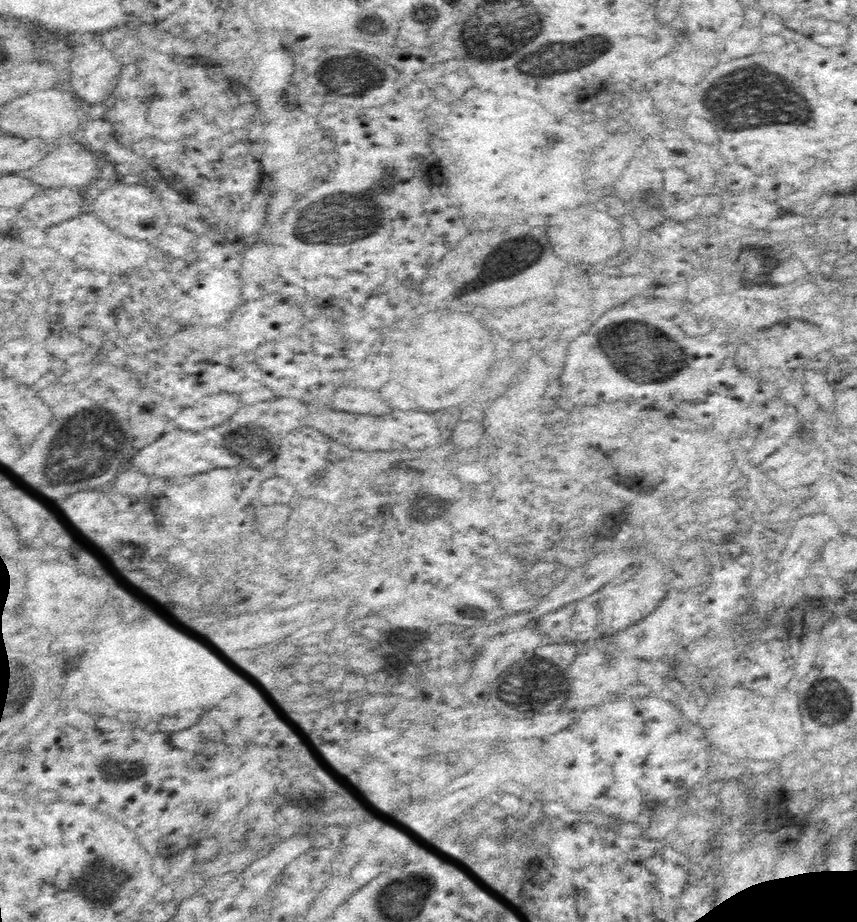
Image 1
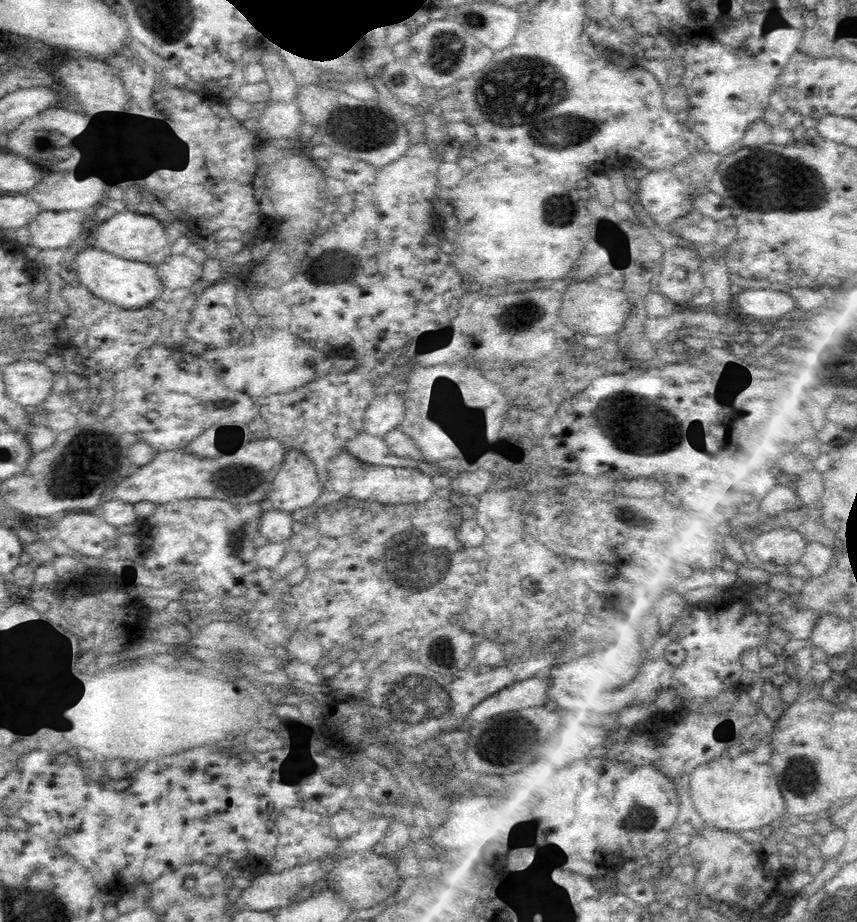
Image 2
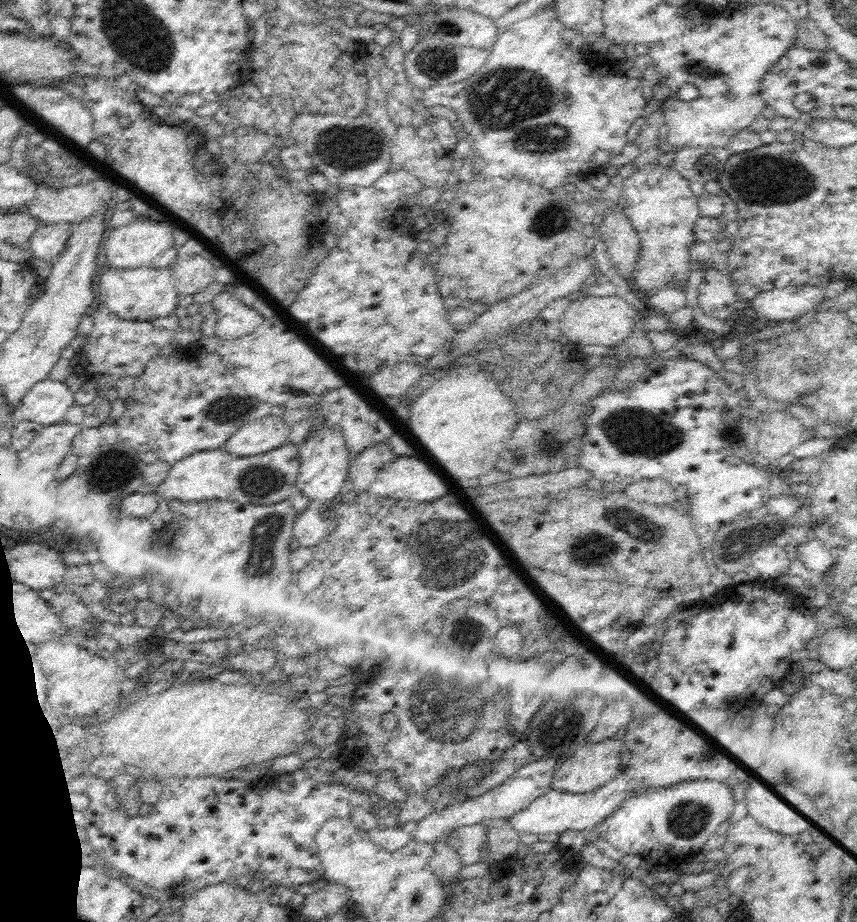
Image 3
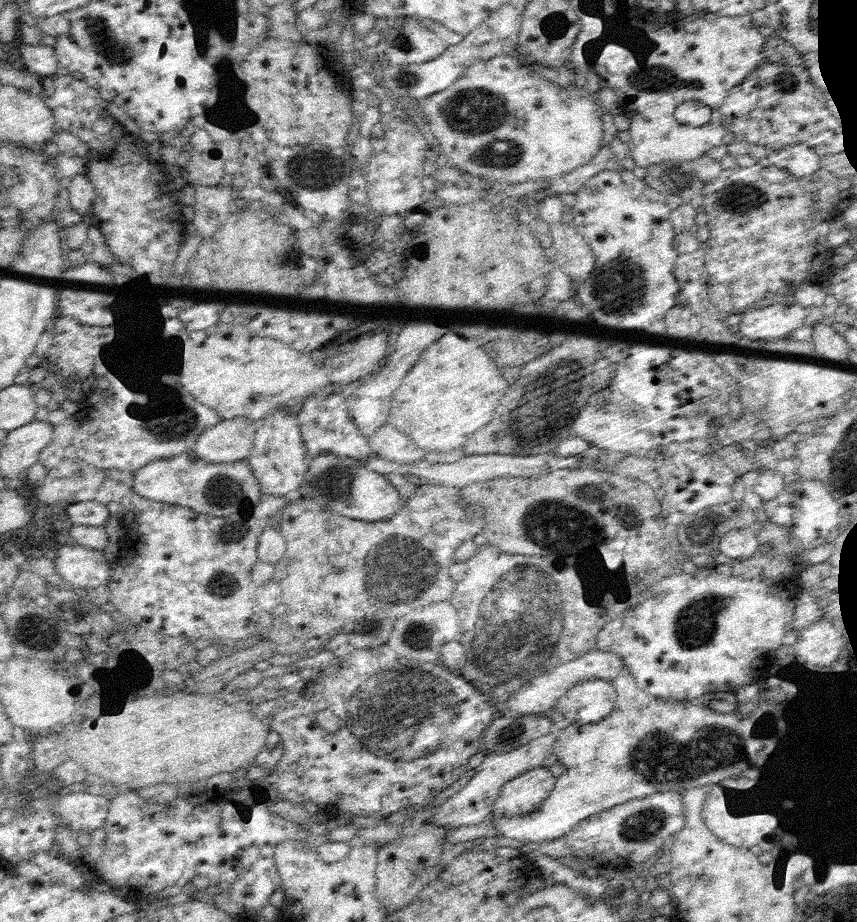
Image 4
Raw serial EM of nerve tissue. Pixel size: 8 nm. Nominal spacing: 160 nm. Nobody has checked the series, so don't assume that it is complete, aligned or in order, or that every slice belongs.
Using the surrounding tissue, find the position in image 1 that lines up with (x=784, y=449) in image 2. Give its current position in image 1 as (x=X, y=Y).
(x=788, y=376)

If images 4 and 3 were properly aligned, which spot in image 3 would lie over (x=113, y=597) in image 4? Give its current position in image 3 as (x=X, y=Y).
(x=167, y=589)

